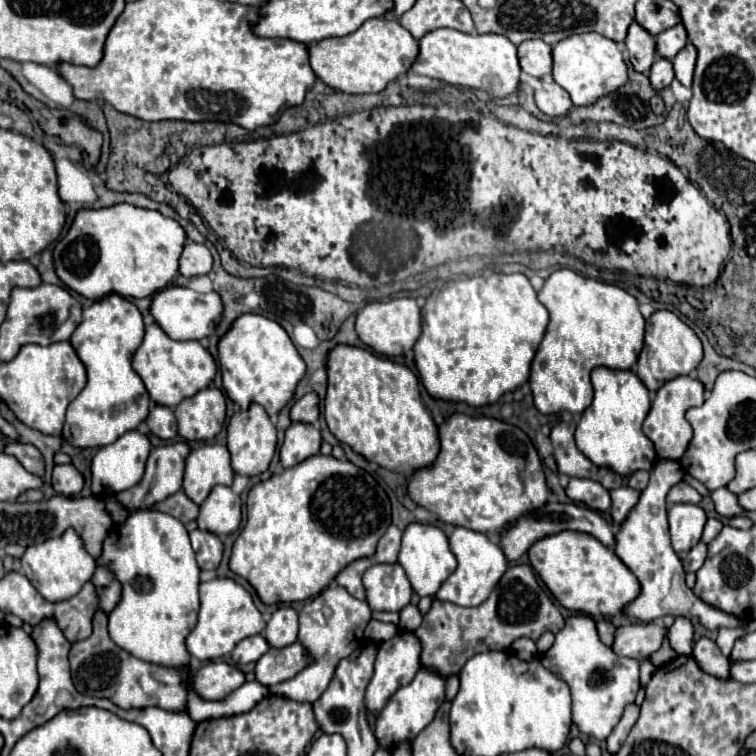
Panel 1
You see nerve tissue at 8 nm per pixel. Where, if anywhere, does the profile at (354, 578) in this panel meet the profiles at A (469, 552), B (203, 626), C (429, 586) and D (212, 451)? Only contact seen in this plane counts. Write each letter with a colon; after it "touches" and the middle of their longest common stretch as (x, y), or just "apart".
A: apart
B: apart
C: apart
D: apart

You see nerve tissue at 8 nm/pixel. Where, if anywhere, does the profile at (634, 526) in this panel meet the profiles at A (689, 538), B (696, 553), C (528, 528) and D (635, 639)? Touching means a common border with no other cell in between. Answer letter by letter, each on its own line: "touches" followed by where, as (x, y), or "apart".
A: touches (669, 533)
B: touches (682, 563)
C: touches (614, 537)
D: touches (649, 621)

